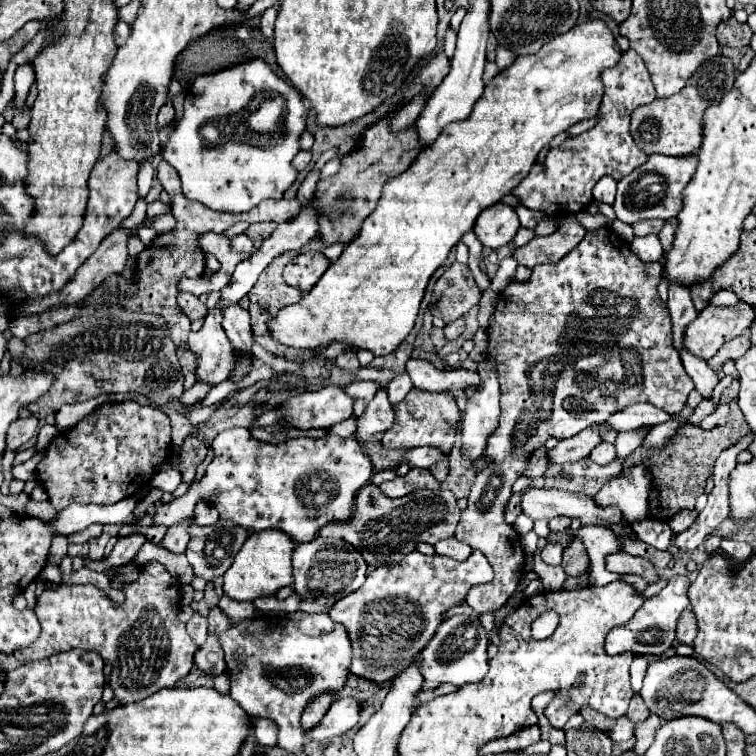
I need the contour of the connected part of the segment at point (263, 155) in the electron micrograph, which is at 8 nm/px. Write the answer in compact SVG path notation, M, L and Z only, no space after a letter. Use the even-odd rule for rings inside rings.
M253 58L229 68L223 68L213 74L197 76L191 84L191 90L185 98L185 114L183 120L177 124L175 132L171 134L169 142L163 148L163 158L179 172L183 192L189 200L197 200L211 210L223 210L223 212L249 212L255 208L261 200L283 198L283 192L295 182L297 170L291 166L291 160L299 152L299 136L305 130L305 116L307 106L303 104L301 96L295 92L293 86L289 86L283 78L279 78L271 66L261 60ZM283 96L285 98L285 112L283 112L283 134L281 140L273 140L273 146L259 146L249 144L247 134L249 126L247 120L255 108L267 98Z

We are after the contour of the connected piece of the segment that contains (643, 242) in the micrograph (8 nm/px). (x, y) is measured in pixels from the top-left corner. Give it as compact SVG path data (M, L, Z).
M655 234L641 236L641 238L633 238L631 250L643 262L655 262L655 260L661 260L663 258L663 248L661 248L661 242L659 242L659 238Z

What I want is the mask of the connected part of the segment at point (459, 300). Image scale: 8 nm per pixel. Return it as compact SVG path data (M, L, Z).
M455 262L437 280L429 308L433 316L449 324L467 314L475 304L479 304L479 300L481 290L477 288L469 266Z

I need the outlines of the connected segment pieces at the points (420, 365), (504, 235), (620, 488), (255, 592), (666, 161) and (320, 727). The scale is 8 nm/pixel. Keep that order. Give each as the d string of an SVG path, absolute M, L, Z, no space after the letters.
M411 358L406 364L414 387L429 392L457 392L465 390L467 386L477 386L480 378L477 373L465 370L461 367L452 370L439 370L433 362L429 360L417 360Z
M497 202L483 210L475 222L473 232L487 248L499 248L515 238L519 230L519 218L513 206Z
M633 466L631 472L621 472L611 478L597 494L599 506L619 506L629 522L647 518L647 498L651 488L651 476L643 466Z
M279 530L253 532L243 544L243 548L237 552L231 568L225 572L225 594L233 600L255 600L259 596L275 594L283 586L289 586L293 578L291 554L295 546L297 544Z
M651 154L639 170L633 170L617 184L617 198L613 202L615 214L621 222L635 224L643 218L675 218L683 206L683 188L691 182L691 176L697 168L697 154L691 154L687 158L675 158L675 156L663 156L663 154Z
M339 698L335 700L323 720L309 732L311 740L329 740L335 736L343 736L359 722L361 704L355 698Z

